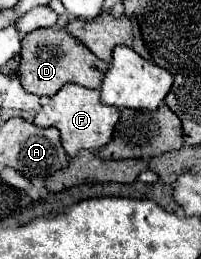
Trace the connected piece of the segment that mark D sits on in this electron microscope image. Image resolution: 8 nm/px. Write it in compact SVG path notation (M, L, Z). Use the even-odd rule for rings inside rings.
M59 27L35 29L21 39L21 63L17 69L17 77L21 85L33 95L51 97L67 83L99 89L105 71L107 71L107 63L95 57L87 47L81 45L81 41L77 41L65 29Z

